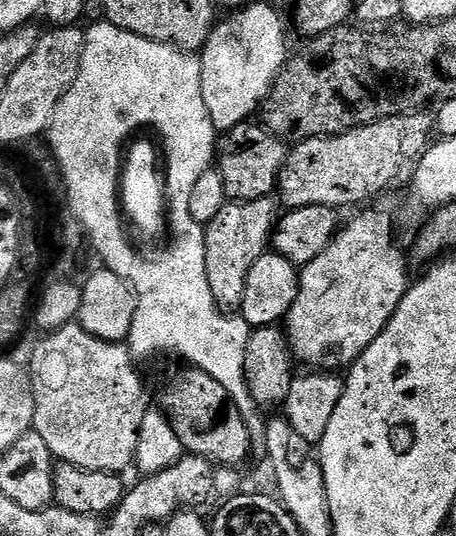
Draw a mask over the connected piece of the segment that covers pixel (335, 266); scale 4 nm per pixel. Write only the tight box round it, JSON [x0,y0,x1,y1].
[283,206,411,372]

